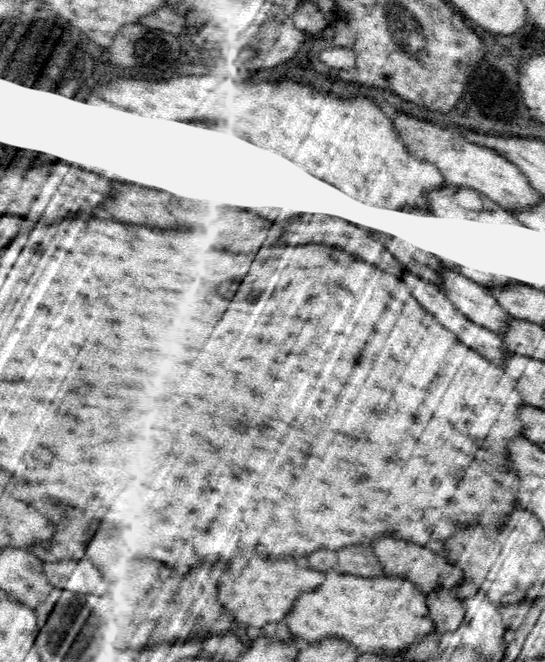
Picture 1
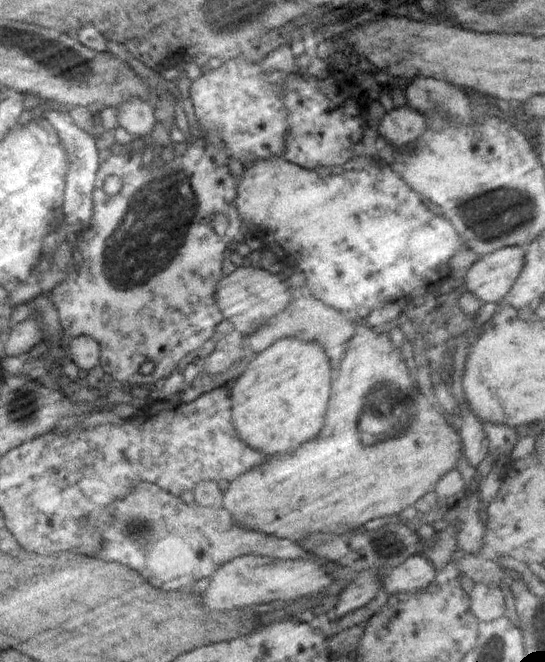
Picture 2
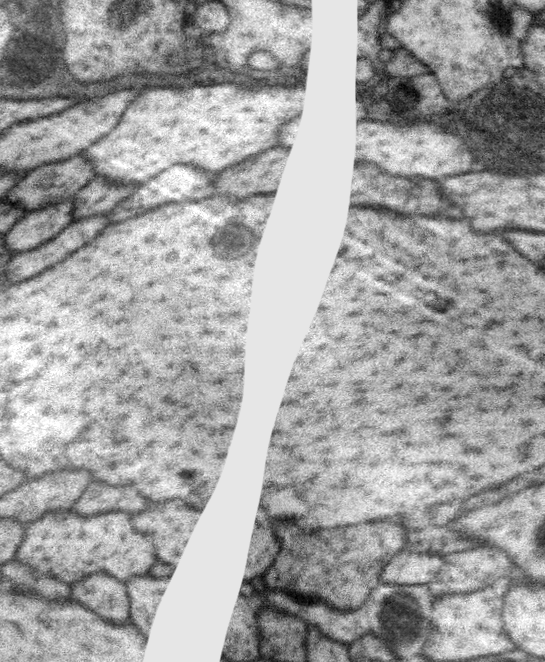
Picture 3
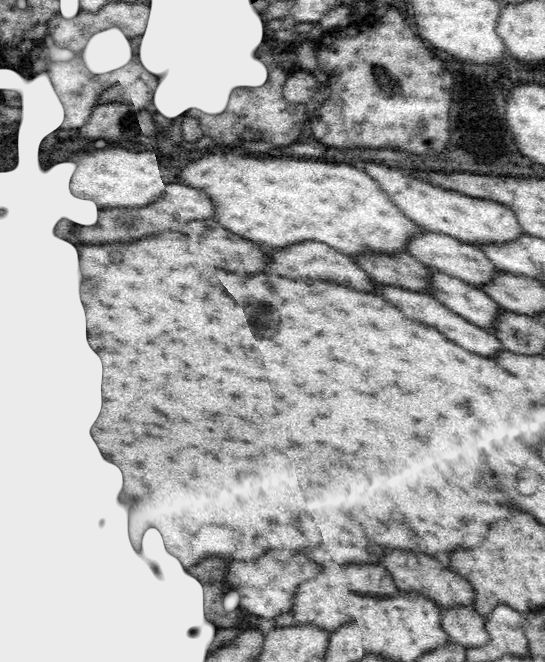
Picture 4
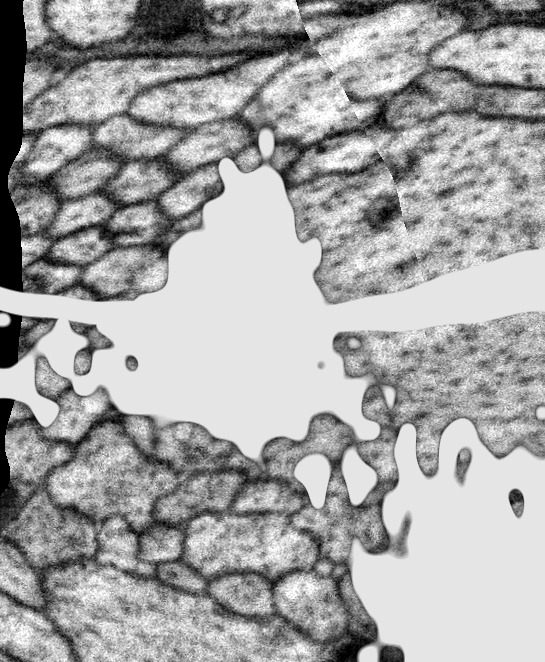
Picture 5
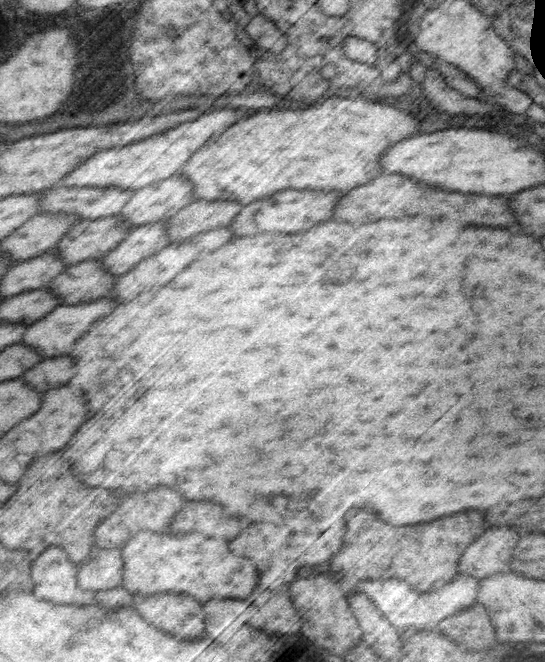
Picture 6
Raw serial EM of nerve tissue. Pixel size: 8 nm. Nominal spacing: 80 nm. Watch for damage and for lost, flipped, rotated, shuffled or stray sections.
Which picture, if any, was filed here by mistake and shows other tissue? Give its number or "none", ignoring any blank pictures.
2

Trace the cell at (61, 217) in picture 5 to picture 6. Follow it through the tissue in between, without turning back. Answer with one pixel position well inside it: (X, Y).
(36, 273)

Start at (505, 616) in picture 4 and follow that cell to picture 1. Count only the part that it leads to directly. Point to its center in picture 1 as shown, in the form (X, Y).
(482, 628)

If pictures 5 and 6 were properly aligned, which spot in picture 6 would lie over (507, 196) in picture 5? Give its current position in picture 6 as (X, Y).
(447, 309)

